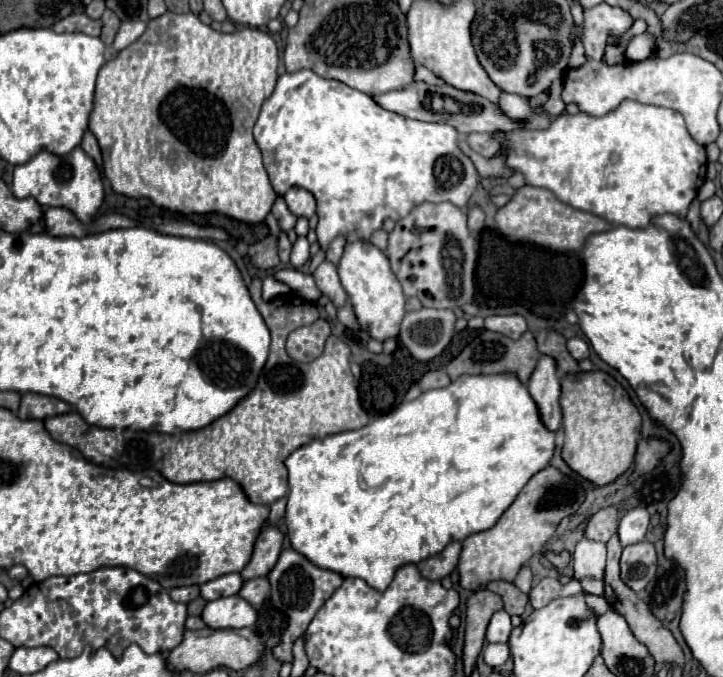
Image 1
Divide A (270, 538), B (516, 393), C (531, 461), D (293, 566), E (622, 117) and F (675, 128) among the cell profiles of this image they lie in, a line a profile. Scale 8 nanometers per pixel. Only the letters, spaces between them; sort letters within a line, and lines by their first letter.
A
B C
D
E F

